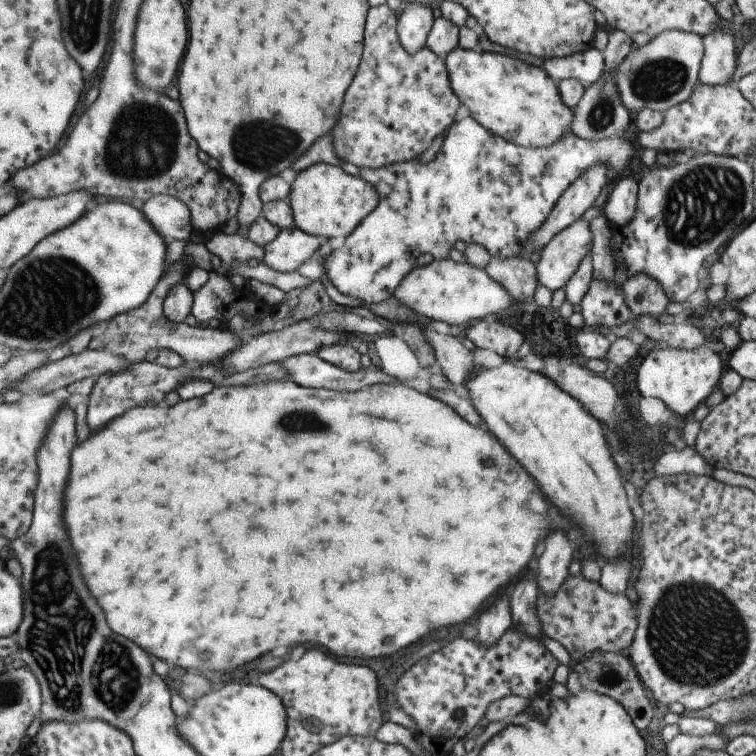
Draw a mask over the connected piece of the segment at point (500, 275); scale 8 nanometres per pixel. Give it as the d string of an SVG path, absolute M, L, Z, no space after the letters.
M489 256L483 272L507 289L507 294L513 300L522 304L532 300L533 292L538 285L534 260L527 256Z

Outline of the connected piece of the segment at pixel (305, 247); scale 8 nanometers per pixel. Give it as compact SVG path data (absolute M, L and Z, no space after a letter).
M296 227L279 229L277 236L262 247L262 262L273 271L295 271L315 250L318 250L322 239L306 234Z

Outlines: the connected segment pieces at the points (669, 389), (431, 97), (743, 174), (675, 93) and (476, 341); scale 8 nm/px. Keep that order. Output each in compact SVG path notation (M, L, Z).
M708 344L699 348L658 346L647 352L637 368L635 386L641 397L661 400L671 412L687 418L717 386L721 377L721 359Z
M371 6L365 18L363 49L357 71L343 98L339 120L331 131L333 152L340 162L359 168L381 168L419 157L433 138L441 136L455 118L459 100L449 86L449 76L443 59L434 56L426 47L415 54L407 54L396 36L396 15L387 6Z
M695 154L694 157L691 157L690 160L683 164L669 164L668 166L661 166L659 168L653 168L653 170L647 170L643 173L643 176L637 181L638 190L636 195L636 204L635 204L635 214L633 218L625 224L624 229L611 228L611 236L608 242L608 248L610 256L612 258L612 263L616 270L616 264L621 262L625 266L625 278L629 278L631 274L637 274L637 272L643 272L645 276L653 278L661 290L665 294L666 298L669 301L673 302L683 302L686 298L695 291L697 286L699 286L699 278L697 278L697 272L703 264L703 260L713 254L719 246L727 244L730 240L737 234L737 232L750 220L752 219L753 214L753 200L754 189L752 186L752 176L751 168L749 168L748 160L743 158L735 158L731 156L721 156L713 154Z
M679 30L661 32L645 46L631 50L613 74L623 108L633 113L641 108L664 113L687 100L698 84L702 53L701 37Z
M501 318L496 322L469 321L465 327L465 338L474 347L492 350L501 357L515 356L523 342L523 336Z

